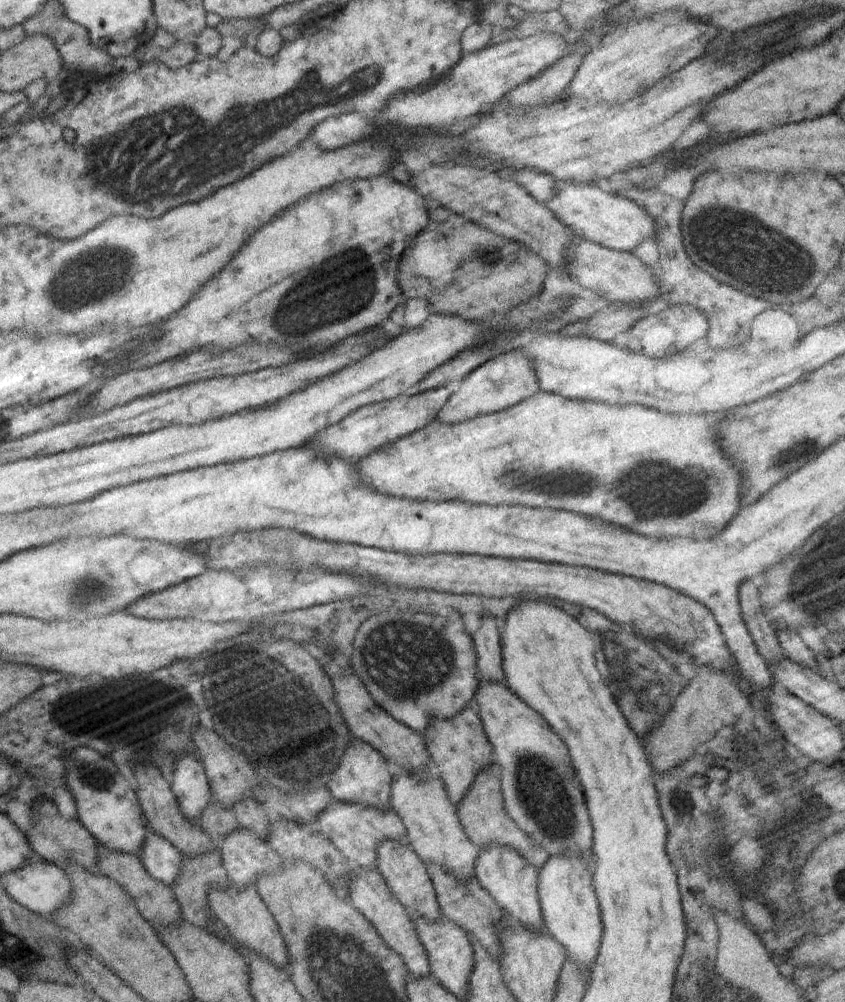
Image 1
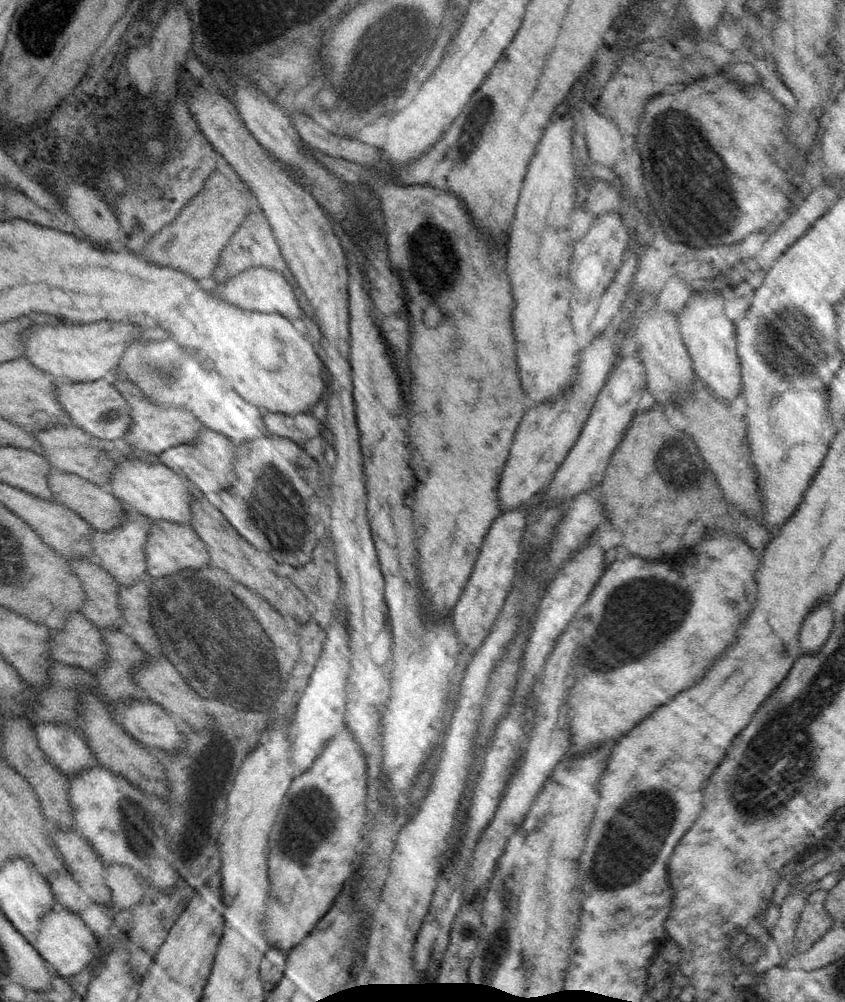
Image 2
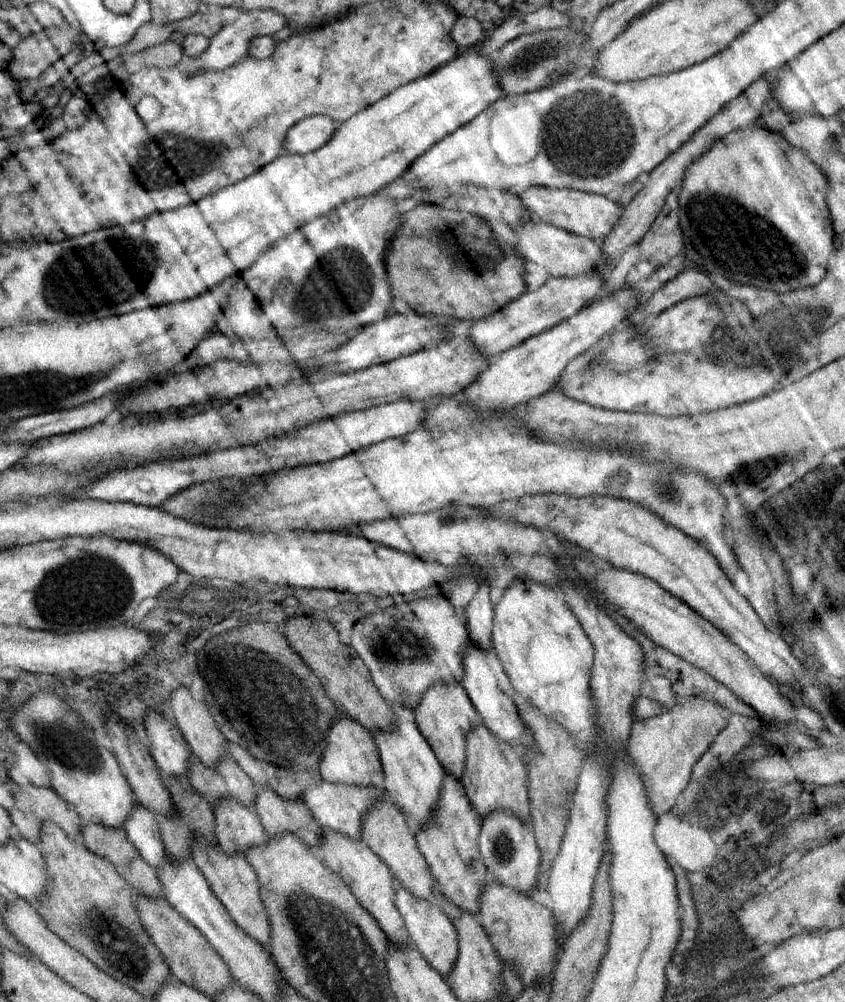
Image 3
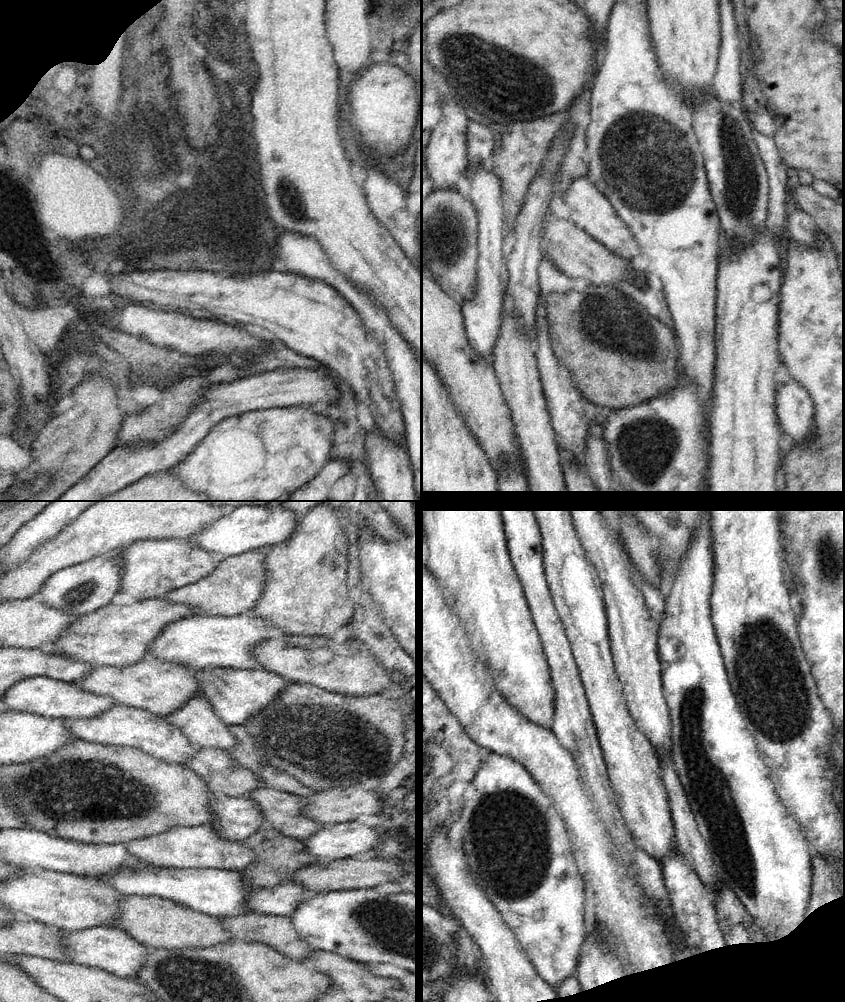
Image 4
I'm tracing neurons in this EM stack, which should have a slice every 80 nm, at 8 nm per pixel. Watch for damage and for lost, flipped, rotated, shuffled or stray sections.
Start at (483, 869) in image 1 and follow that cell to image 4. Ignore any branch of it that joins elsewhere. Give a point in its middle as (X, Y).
(85, 586)

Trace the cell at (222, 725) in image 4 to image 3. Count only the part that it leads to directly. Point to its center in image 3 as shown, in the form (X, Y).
(339, 808)

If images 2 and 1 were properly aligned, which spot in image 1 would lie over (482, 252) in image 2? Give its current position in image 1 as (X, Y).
(676, 442)

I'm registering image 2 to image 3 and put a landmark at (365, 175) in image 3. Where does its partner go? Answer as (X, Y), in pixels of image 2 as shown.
(771, 584)

